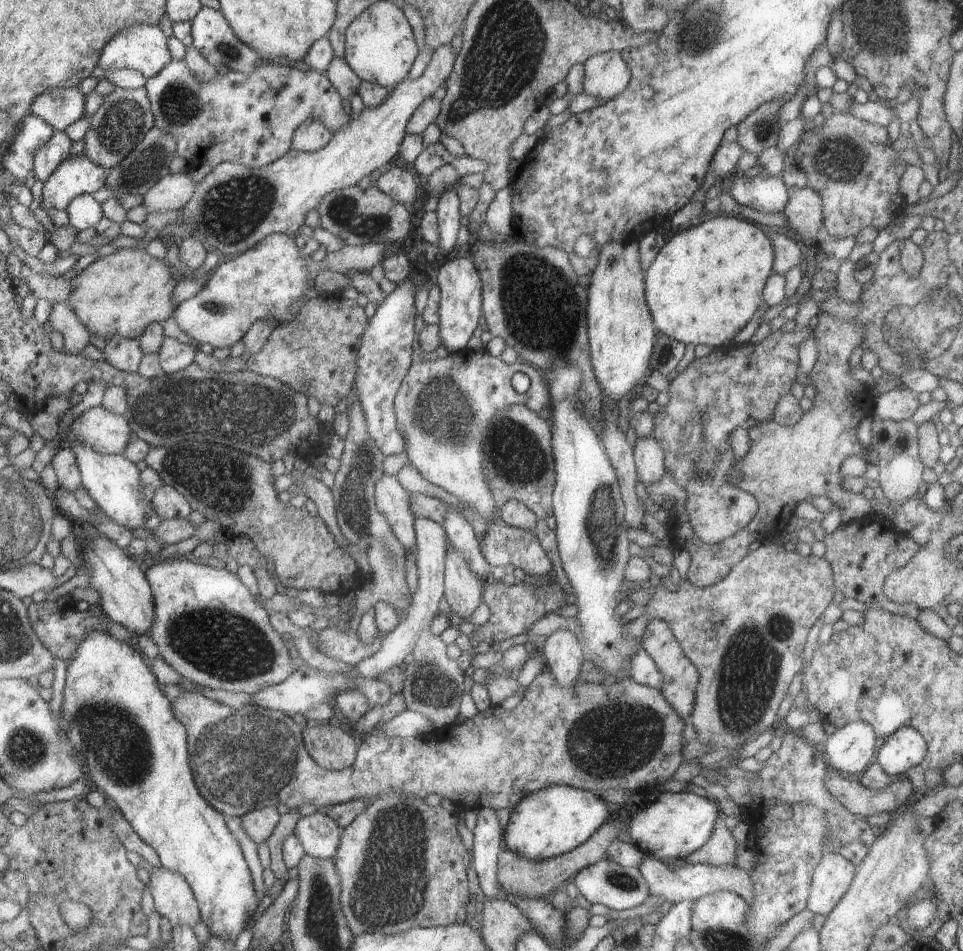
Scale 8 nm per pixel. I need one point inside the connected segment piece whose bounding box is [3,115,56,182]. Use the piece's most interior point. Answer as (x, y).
(33, 132)

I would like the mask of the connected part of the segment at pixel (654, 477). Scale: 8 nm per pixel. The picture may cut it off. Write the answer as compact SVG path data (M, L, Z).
M638 436L633 455L639 481L645 486L662 480L665 468L665 454L660 442L651 436Z

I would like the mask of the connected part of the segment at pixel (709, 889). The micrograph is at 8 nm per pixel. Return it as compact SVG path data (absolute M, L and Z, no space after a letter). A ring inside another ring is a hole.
M644 854L642 864L638 869L647 879L648 885L651 888L651 894L660 896L670 902L677 903L683 900L696 901L698 898L718 892L735 892L739 893L741 897L749 904L755 900L754 898L754 884L748 873L740 867L732 865L714 866L700 863L688 863L686 866L666 866L665 861L655 859L651 855Z

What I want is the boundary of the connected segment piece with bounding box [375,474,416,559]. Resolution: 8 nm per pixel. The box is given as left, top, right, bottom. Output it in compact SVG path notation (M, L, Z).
M384 475L375 488L377 510L384 514L390 523L396 538L402 543L407 556L413 559L416 556L416 537L414 530L415 516L410 506L410 492L396 480Z

